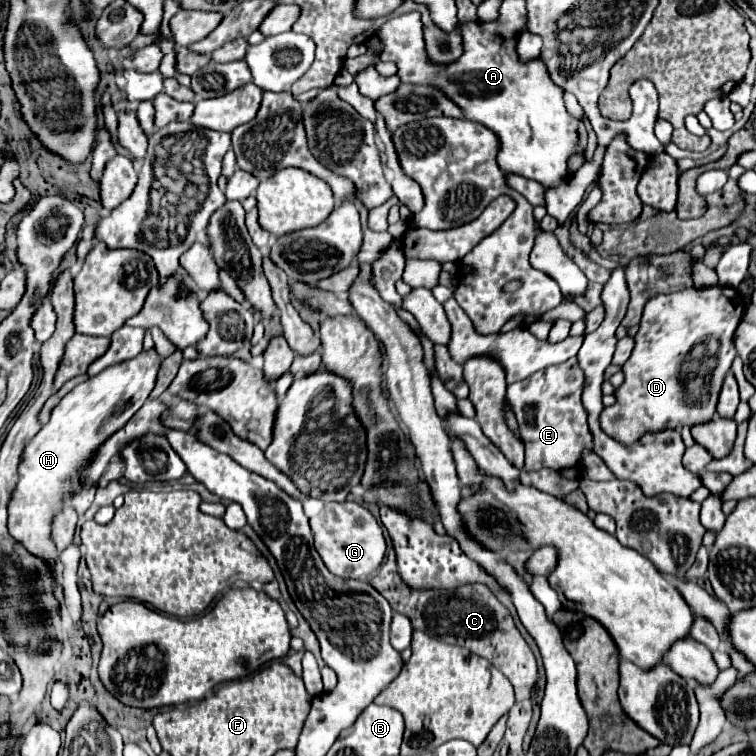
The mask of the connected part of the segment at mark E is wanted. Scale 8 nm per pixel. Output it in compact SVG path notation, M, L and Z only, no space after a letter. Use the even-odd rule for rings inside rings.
M576 358L538 370L526 380L508 386L508 402L518 418L520 434L526 444L526 470L580 466L580 452L592 448L592 434L586 424L586 412L580 402L584 374Z

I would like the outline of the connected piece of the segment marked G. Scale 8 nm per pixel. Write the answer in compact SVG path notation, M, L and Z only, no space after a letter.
M328 502L320 514L310 518L314 546L322 556L326 568L342 578L366 578L384 560L386 538L378 520L356 502Z

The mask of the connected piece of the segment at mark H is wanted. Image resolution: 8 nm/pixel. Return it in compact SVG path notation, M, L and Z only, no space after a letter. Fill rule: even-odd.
M142 350L136 358L108 366L98 376L88 378L68 392L52 410L50 422L26 444L20 466L18 484L10 500L10 534L28 548L28 552L44 558L56 570L56 548L50 538L50 520L60 510L64 496L74 490L70 478L90 462L96 448L118 428L122 428L134 412L142 408L154 390L160 370L160 356L152 350Z

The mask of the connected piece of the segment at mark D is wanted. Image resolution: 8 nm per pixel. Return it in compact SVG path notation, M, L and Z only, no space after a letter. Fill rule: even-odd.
M712 286L712 288L686 288L672 294L658 294L650 298L644 306L640 328L634 336L634 350L632 356L622 366L624 382L620 388L614 390L616 404L606 406L602 410L600 426L610 434L612 438L618 438L618 442L630 446L642 438L642 434L654 434L654 430L678 430L682 426L694 426L698 422L710 422L716 414L716 404L720 396L720 388L724 382L724 376L736 356L734 348L734 332L740 324L744 312L744 296L734 288L724 286ZM696 344L708 344L708 348L716 346L712 358L706 358L702 366L688 366L692 358L692 348Z

